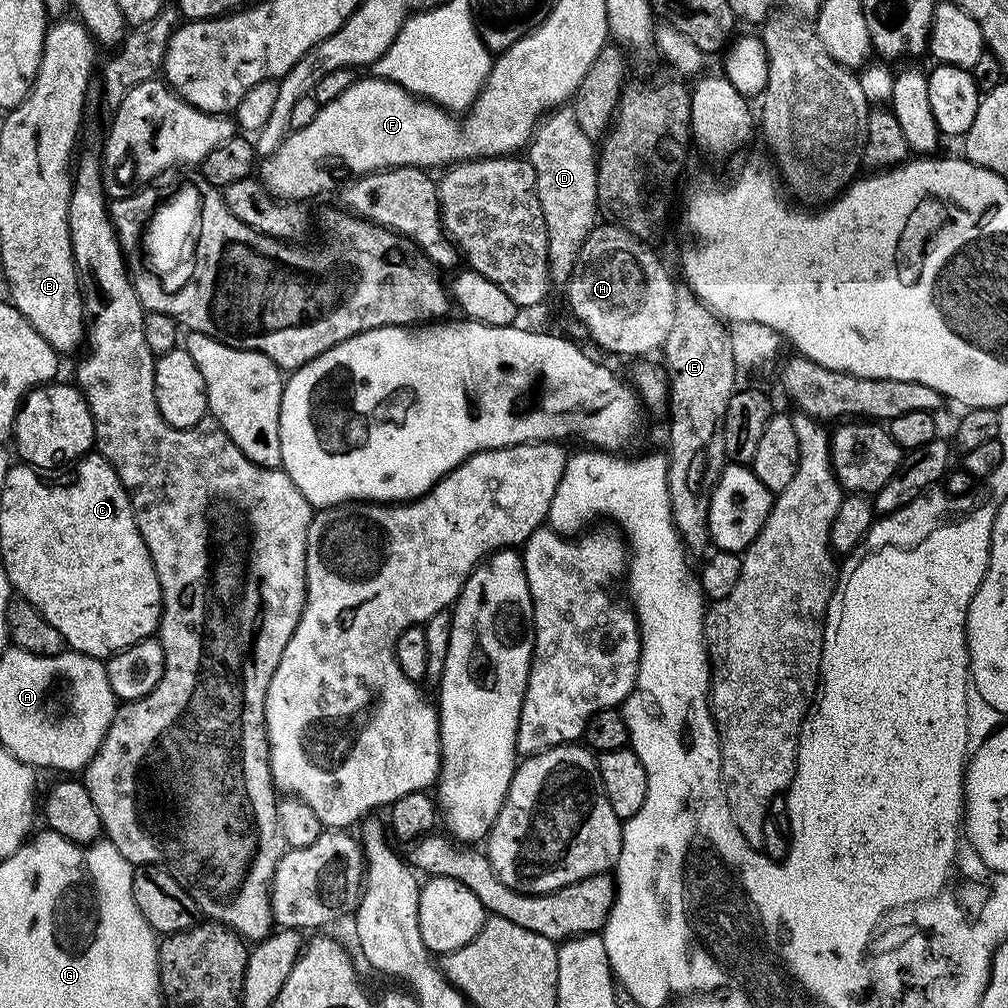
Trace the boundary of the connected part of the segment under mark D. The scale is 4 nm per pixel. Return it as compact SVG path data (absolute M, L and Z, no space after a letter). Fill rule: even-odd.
M561 106L545 115L536 125L526 148L526 159L536 171L538 202L546 222L546 246L552 283L567 285L572 277L578 254L593 228L597 227L596 162L598 148L593 137L578 126L578 118L571 107Z

